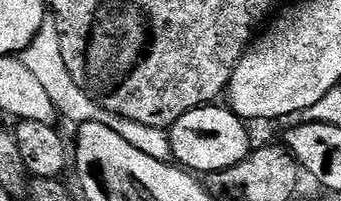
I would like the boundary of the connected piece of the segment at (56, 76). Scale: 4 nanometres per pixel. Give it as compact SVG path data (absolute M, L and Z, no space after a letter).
M46 18L43 21L35 34L35 38L27 45L25 51L20 53L19 58L25 63L27 70L31 70L31 74L35 74L35 78L43 86L43 90L50 96L51 102L57 107L58 113L64 119L66 116L67 119L74 120L74 125L77 126L86 124L87 122L99 122L103 126L115 130L115 134L119 134L119 138L131 142L131 146L135 146L135 150L140 150L143 154L148 154L149 157L155 158L156 160L164 160L166 162L173 160L169 133L166 129L156 128L155 126L143 126L143 122L131 122L118 116L112 116L110 112L103 110L103 106L95 103L74 82L61 57L59 26L52 18Z

